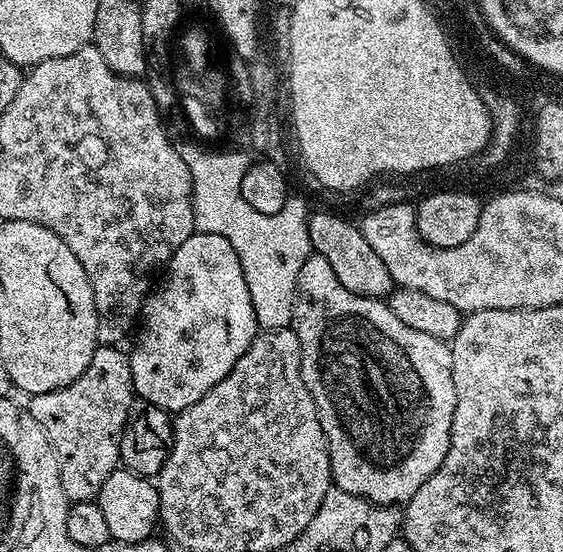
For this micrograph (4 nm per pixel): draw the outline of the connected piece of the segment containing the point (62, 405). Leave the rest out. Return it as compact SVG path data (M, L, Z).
M98 346L87 370L83 370L75 382L47 394L29 396L27 400L27 411L33 415L35 422L39 422L39 426L43 426L47 438L53 443L63 490L73 502L96 498L103 482L107 482L107 478L119 466L121 440L129 421L129 410L135 403L130 357L121 353L121 350L117 346Z

